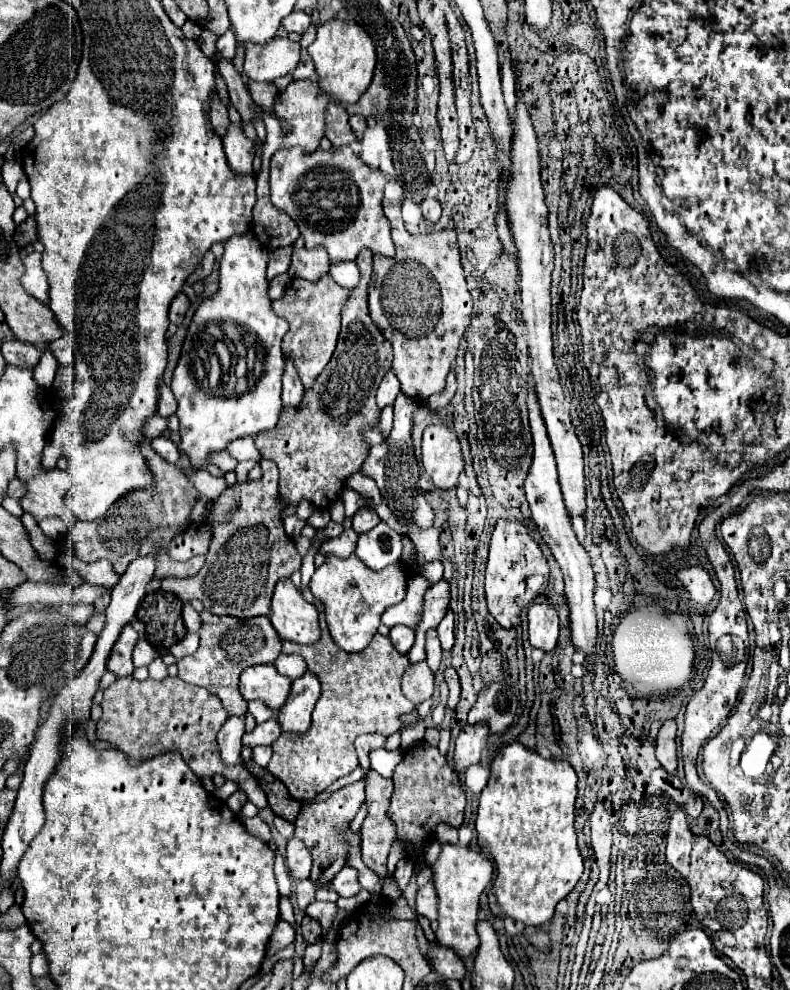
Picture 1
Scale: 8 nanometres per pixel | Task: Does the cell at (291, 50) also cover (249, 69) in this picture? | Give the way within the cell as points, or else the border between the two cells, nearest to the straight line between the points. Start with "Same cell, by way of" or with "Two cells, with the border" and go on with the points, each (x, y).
Same cell, by way of (269, 56)

